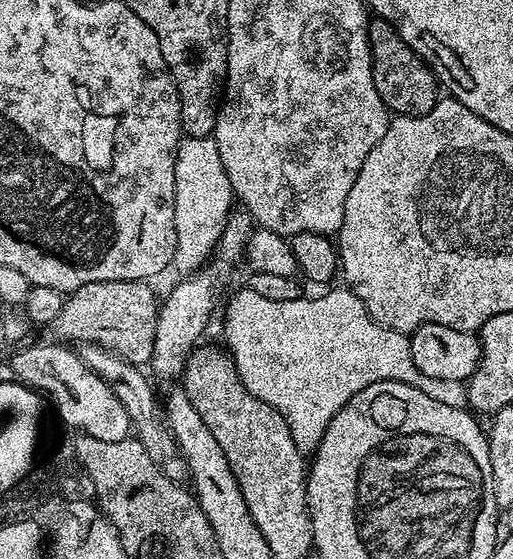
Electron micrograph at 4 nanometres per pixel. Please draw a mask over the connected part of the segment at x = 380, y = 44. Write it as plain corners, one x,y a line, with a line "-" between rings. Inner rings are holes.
376,16
370,17
368,28
369,47
373,53
373,83
375,84
375,92
379,92
383,104
394,115
407,118
423,116
427,112
431,112
431,108
435,108
435,104
439,101
439,93
437,94
437,90
439,91
439,83
433,74
433,67
428,66
426,62
404,42
399,36
397,29
387,20

